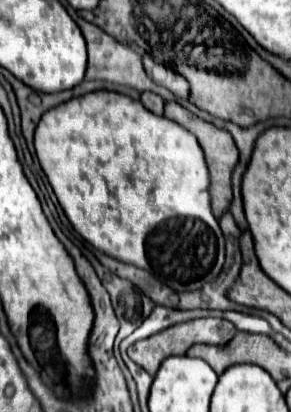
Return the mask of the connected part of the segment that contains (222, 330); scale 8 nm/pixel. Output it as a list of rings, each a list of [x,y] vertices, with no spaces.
[[[192,319],[192,321],[186,321],[186,323],[180,323],[180,325],[174,325],[172,329],[164,329],[164,333],[156,333],[148,339],[142,339],[138,341],[136,345],[132,345],[128,349],[128,355],[134,363],[138,363],[142,369],[146,369],[152,377],[156,375],[156,371],[160,369],[160,363],[166,359],[166,357],[172,357],[172,355],[186,355],[186,349],[196,345],[196,343],[206,343],[206,345],[226,345],[234,335],[236,335],[236,327],[230,323],[230,321],[224,321],[224,319]]]

